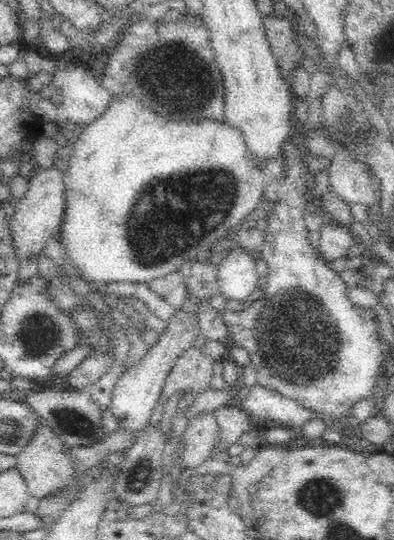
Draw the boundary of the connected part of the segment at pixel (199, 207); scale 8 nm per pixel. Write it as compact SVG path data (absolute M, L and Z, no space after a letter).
M124 97L122 100L112 98L107 111L98 120L82 129L80 138L76 144L73 144L73 149L68 164L63 167L64 218L57 238L69 262L79 271L78 277L91 286L104 286L113 282L149 283L179 271L186 262L201 260L206 256L208 248L220 239L224 239L229 228L240 224L256 208L266 187L264 174L254 169L254 161L248 155L248 149L240 131L230 127L225 120L223 123L208 119L204 122L192 122L188 118L182 118L178 122L170 122L170 120L164 120L162 116L156 116L148 108L144 108L134 97Z

